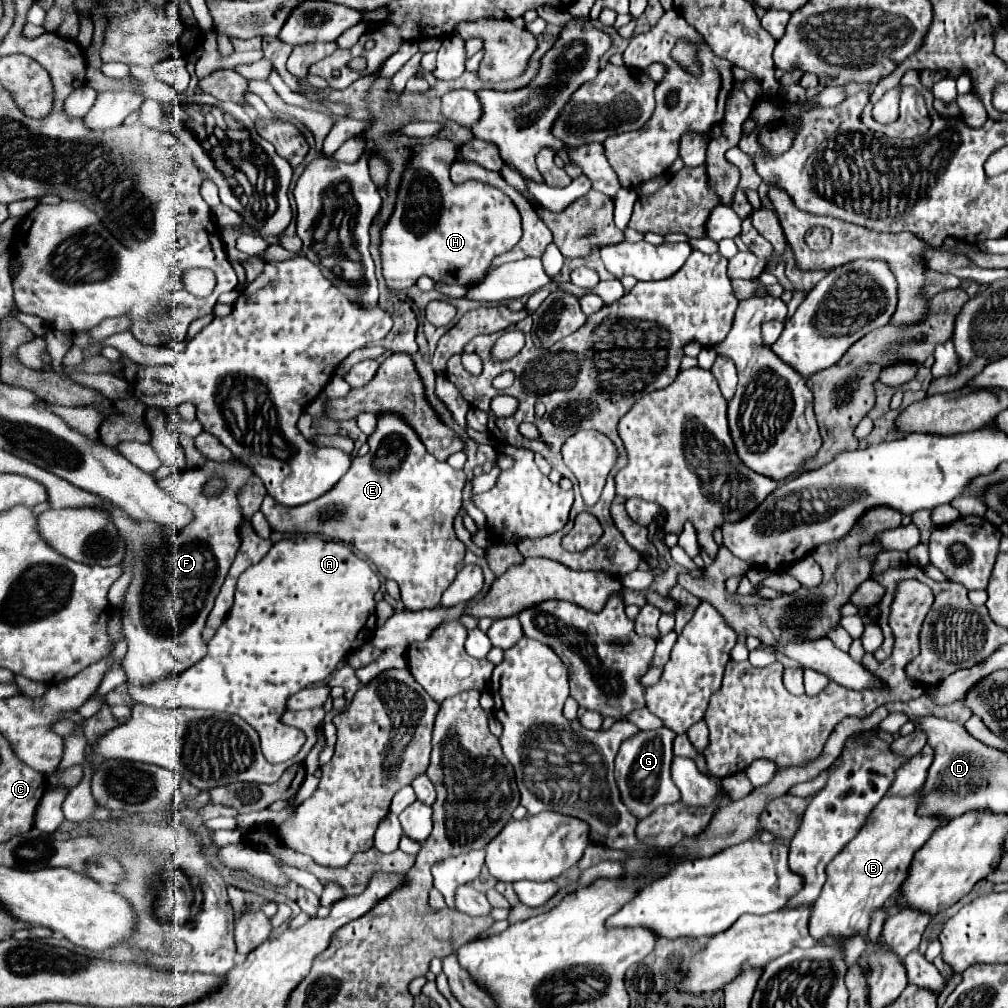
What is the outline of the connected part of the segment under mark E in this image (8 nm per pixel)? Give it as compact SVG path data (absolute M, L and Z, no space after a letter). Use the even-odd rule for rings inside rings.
M381 415L377 419L377 429L369 437L369 445L369 453L355 457L343 479L323 497L289 509L273 503L273 497L267 495L259 511L265 515L273 531L325 533L353 545L373 561L381 577L397 581L405 609L419 611L437 607L443 591L453 583L457 567L465 557L465 545L457 539L453 521L461 509L461 489L467 477L463 471L457 471L451 465L441 463L433 455L429 455L425 445L417 439L417 433L409 425L405 425L403 419L397 419L397 415Z

